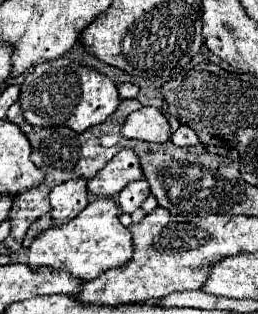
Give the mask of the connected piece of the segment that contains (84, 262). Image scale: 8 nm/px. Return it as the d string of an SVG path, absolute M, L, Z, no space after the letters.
M96 197L88 203L88 207L74 219L64 225L50 225L40 231L32 245L28 247L28 267L50 267L50 269L66 269L72 277L78 279L94 279L106 269L122 267L132 257L132 235L118 219L116 203L106 197Z

